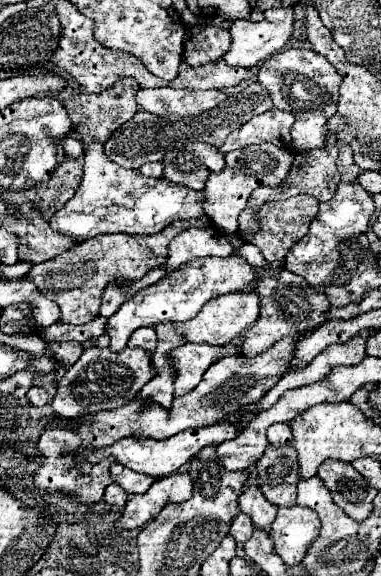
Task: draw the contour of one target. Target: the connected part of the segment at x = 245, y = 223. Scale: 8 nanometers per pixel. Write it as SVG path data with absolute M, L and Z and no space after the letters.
M336 114L334 118L330 118L328 120L328 130L330 130L330 134L328 134L328 142L326 142L326 146L322 148L322 150L308 150L308 152L296 152L296 156L294 156L294 164L292 164L292 170L290 170L290 174L286 176L286 180L282 182L282 188L266 188L266 186L258 186L252 194L250 194L250 200L248 200L248 204L246 204L246 208L240 212L240 216L238 216L238 232L240 234L252 234L252 232L256 232L256 228L258 228L258 220L256 220L256 208L260 208L264 202L278 201L284 200L284 198L292 198L292 196L296 196L296 194L310 194L310 196L314 196L316 200L320 200L320 202L326 202L326 200L330 200L332 196L334 196L334 192L336 192L336 188L338 188L338 184L340 184L340 172L336 170L336 158L338 158L338 148L336 148L336 132L340 130L344 126L344 120L340 120L340 116Z

